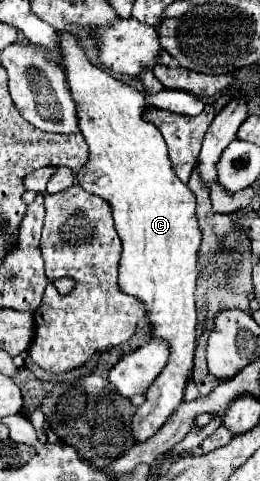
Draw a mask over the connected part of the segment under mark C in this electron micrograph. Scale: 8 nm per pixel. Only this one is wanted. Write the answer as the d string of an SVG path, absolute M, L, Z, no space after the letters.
M58 33L60 35L60 49L62 49L62 67L68 79L68 87L72 91L72 97L76 101L76 113L78 113L78 125L80 131L88 143L88 163L76 173L78 183L94 193L100 195L110 207L112 207L112 217L114 217L114 227L116 233L120 235L122 241L122 257L118 265L118 287L126 295L132 295L134 299L140 299L146 307L146 315L150 319L150 333L152 339L166 341L170 347L170 357L152 383L148 391L144 393L146 401L136 409L132 415L132 437L136 443L150 439L168 419L174 415L178 405L182 403L186 383L192 377L192 367L194 367L194 349L196 349L196 299L194 299L194 289L196 289L196 259L198 259L198 247L200 247L200 225L196 219L196 197L184 185L168 159L166 143L160 135L160 131L152 123L142 121L142 111L144 111L144 95L130 87L128 83L110 77L102 69L94 67L84 51L78 47L78 39L72 33Z

